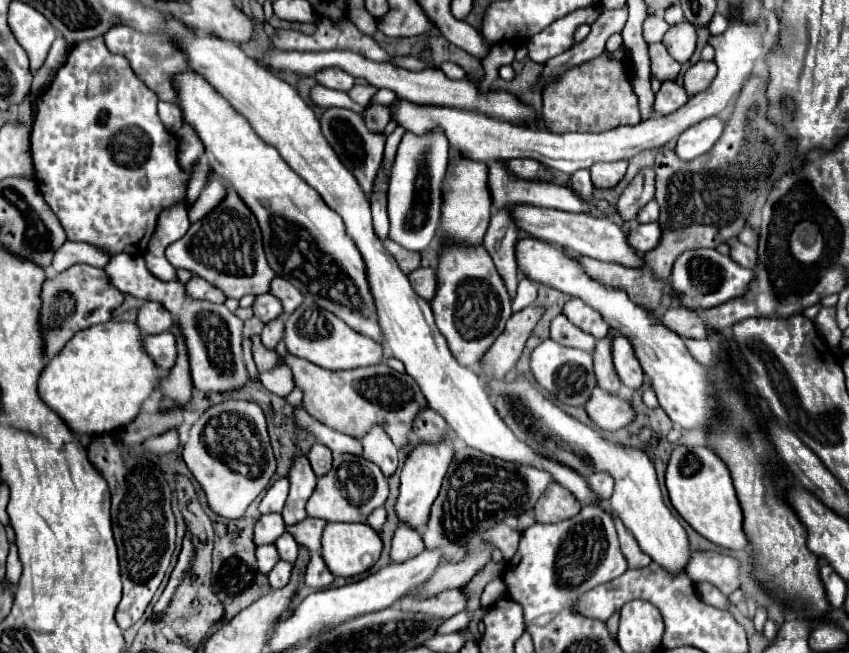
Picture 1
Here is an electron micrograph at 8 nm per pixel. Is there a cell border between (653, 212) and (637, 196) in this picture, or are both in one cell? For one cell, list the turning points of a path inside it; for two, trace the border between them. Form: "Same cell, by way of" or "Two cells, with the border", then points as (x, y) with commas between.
Two cells, with the border (637, 223), (638, 214), (641, 212), (641, 209), (645, 205), (647, 205), (647, 203), (649, 203), (650, 200), (653, 200), (654, 198)

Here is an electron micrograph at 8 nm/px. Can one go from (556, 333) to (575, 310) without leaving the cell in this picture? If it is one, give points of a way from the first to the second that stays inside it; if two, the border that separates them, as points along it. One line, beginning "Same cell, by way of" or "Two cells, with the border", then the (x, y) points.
Two cells, with the border (562, 314), (577, 327), (580, 327), (587, 333), (591, 333), (598, 340)

